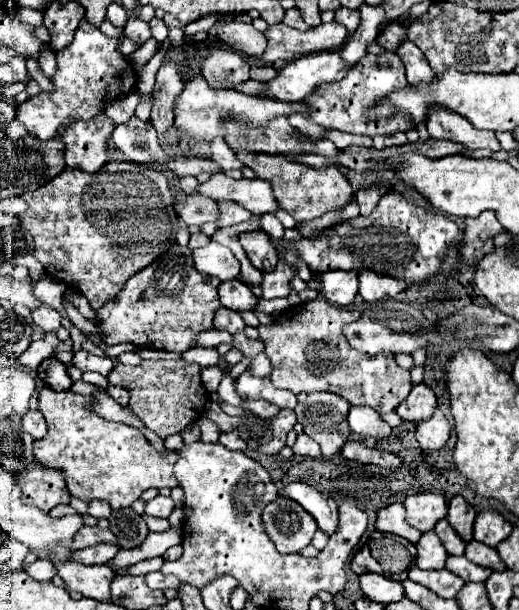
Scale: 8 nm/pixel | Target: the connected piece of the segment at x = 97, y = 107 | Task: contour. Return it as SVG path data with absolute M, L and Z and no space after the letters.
M87 18L81 20L73 42L57 52L57 64L59 72L51 78L55 90L53 92L41 92L27 102L19 104L17 108L17 120L25 124L27 132L31 136L37 136L39 140L49 140L57 134L57 128L67 120L89 120L93 116L99 116L105 112L105 108L117 100L121 94L137 94L139 102L151 102L155 100L153 94L143 94L137 90L137 74L129 62L119 50L119 38L109 38L99 32L97 26L93 26Z

